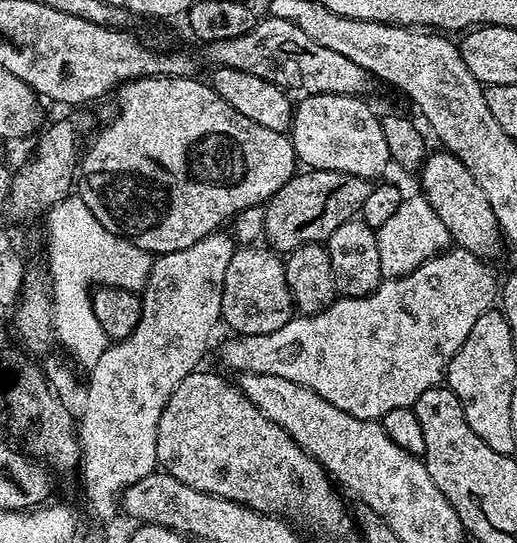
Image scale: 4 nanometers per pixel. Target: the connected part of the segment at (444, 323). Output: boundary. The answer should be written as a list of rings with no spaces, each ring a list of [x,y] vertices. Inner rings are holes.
[[[453,246],[447,251],[441,251],[439,255],[428,259],[422,265],[418,265],[418,269],[414,269],[410,273],[399,275],[396,279],[384,279],[368,295],[357,299],[338,297],[325,311],[320,311],[317,315],[297,314],[286,325],[282,325],[282,329],[274,329],[274,333],[231,337],[232,339],[225,341],[224,348],[220,351],[220,359],[230,370],[236,371],[235,373],[249,371],[256,374],[266,373],[274,377],[286,377],[298,385],[309,387],[314,393],[318,393],[318,397],[330,401],[330,405],[350,413],[354,417],[365,421],[383,420],[384,415],[390,413],[390,409],[412,407],[418,401],[418,397],[422,397],[422,393],[426,393],[426,389],[441,386],[449,361],[454,357],[454,353],[458,353],[458,349],[464,344],[466,337],[470,337],[470,329],[474,329],[474,321],[478,321],[478,317],[482,317],[482,313],[493,310],[498,299],[498,279],[496,283],[496,275],[488,266],[489,264],[480,256],[463,251],[461,247]]]

